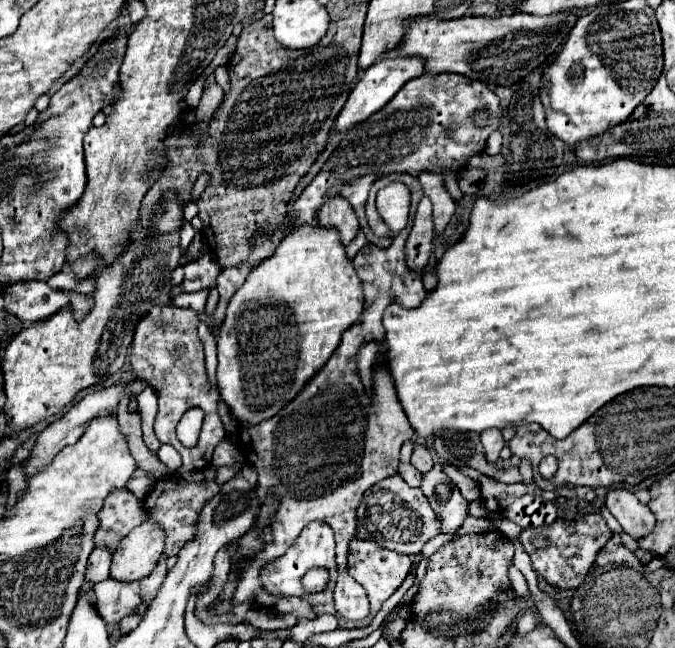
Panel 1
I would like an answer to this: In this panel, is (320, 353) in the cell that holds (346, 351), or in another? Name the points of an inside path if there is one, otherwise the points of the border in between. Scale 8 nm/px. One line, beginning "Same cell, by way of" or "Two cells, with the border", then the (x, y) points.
Two cells, with the border (303, 389), (310, 383), (311, 378), (318, 375), (325, 367), (329, 358), (331, 358), (337, 346), (339, 346), (343, 332), (348, 330), (361, 315)

